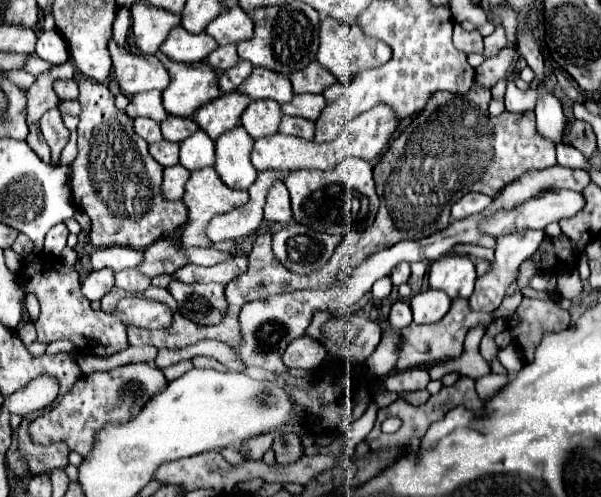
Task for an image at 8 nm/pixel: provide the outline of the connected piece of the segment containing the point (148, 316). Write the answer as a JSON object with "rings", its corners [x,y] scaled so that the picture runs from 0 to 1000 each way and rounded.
{"rings":[[[47,523],[37,531],[30,555],[37,555],[40,596],[57,592],[67,608],[67,640],[57,648],[63,688],[83,692],[90,684],[116,684],[133,712],[143,716],[190,716],[210,704],[213,692],[213,656],[230,660],[276,660],[286,648],[286,628],[280,616],[240,600],[206,600],[196,608],[186,632],[156,628],[150,608],[133,596],[133,555],[123,535],[93,527],[83,543],[60,551],[60,527]]]}

